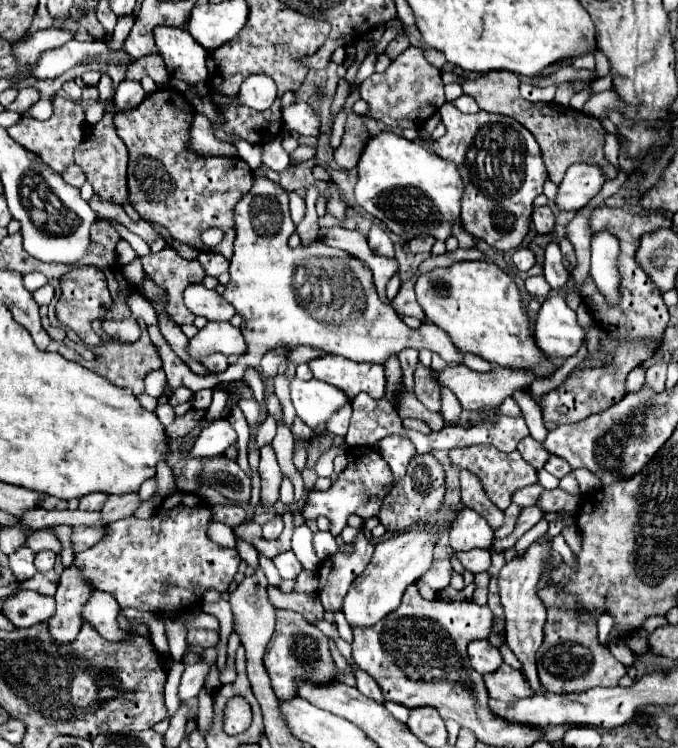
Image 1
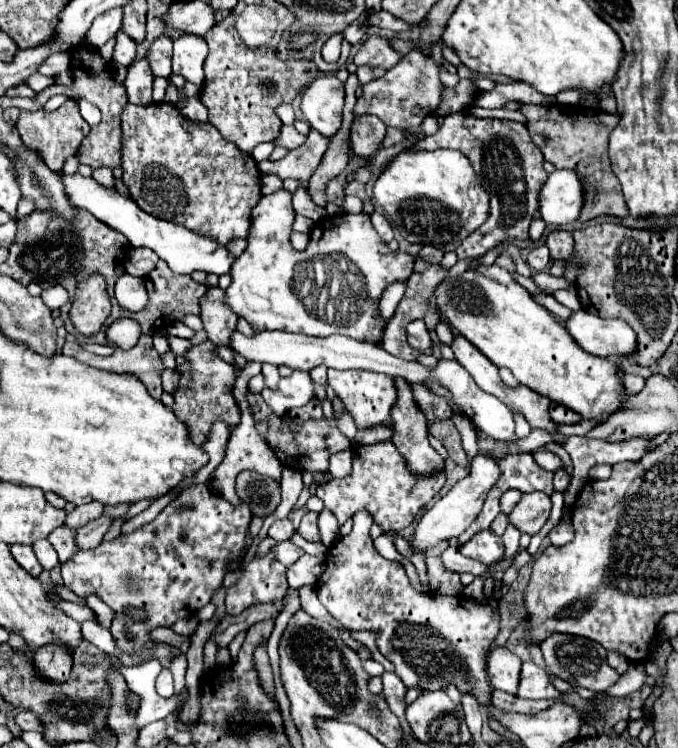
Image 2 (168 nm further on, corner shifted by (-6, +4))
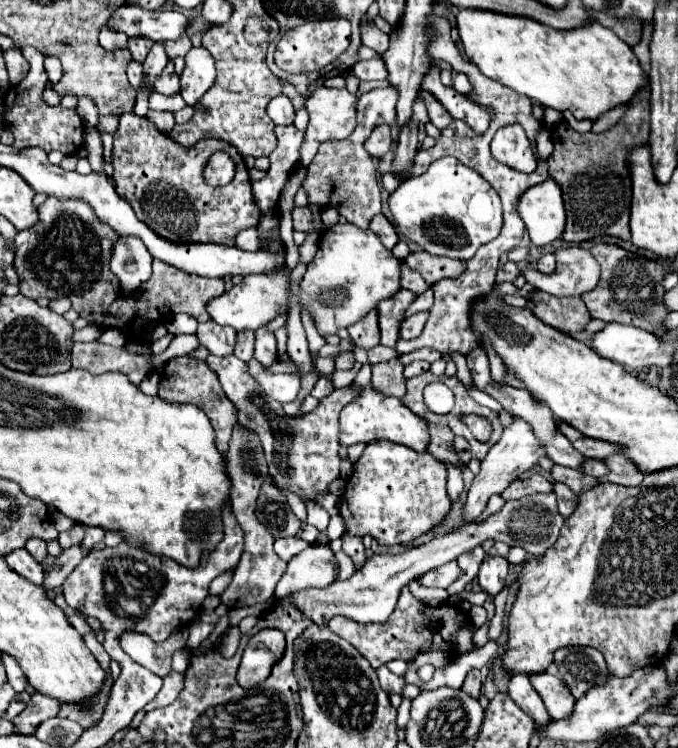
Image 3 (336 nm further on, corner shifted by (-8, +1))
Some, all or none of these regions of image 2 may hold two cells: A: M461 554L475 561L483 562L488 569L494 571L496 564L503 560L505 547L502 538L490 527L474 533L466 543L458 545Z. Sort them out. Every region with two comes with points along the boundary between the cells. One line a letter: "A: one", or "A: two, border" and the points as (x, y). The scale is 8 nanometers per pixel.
A: one

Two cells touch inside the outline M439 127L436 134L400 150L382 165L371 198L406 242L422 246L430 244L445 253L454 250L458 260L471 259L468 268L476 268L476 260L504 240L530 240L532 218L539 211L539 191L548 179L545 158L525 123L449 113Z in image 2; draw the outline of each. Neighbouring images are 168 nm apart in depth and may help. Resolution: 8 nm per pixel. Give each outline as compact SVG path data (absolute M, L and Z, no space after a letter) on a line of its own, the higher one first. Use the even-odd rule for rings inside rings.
M449 113L444 117L444 122L439 126L438 132L434 135L426 136L415 145L410 145L411 150L437 150L456 149L462 152L473 166L474 173L480 179L481 186L490 197L489 216L478 229L469 234L465 241L461 242L455 250L459 259L468 258L472 262L469 269L476 268L476 260L487 253L491 248L497 246L504 240L520 240L528 242L530 240L529 228L535 212L539 211L539 191L548 179L548 173L544 169L545 158L542 151L534 144L525 123L512 121L509 119L498 119L496 117L474 117L461 113Z
M407 146L386 161L381 169L374 182L371 198L376 208L384 213L394 228L398 228L398 232L408 243L422 246L430 244L445 253L455 251L489 216L490 197L482 188L470 160L456 149L411 150Z

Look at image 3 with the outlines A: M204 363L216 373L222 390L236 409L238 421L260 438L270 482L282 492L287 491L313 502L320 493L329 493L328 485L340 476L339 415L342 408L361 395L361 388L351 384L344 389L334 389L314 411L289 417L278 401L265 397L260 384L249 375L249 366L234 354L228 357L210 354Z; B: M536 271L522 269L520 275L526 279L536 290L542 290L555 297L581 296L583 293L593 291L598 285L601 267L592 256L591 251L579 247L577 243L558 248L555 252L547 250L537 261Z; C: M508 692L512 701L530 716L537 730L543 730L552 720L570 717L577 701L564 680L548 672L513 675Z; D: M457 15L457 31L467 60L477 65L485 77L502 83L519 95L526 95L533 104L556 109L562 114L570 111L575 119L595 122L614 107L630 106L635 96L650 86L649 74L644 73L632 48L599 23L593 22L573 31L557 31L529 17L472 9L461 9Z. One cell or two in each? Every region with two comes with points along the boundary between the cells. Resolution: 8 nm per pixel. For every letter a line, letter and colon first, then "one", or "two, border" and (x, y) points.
A: one
B: two, border (553, 252), (556, 261), (554, 270), (548, 273), (536, 271)
C: two, border (529, 676), (532, 688), (540, 697), (552, 719)
D: one

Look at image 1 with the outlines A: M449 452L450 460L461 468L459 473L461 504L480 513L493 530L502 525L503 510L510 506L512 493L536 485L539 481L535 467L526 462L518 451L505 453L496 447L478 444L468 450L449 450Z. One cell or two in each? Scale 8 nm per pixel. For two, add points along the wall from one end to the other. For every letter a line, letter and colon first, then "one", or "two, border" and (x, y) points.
A: two, border (461, 469), (471, 471), (477, 477), (487, 497), (502, 511)

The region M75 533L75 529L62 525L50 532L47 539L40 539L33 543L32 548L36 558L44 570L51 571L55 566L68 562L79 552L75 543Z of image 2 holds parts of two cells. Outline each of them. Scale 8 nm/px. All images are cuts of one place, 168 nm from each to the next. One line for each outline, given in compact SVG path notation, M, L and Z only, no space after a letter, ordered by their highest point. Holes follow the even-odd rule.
M62 525L48 534L48 542L56 550L60 563L68 562L74 554L79 552L79 548L75 543L75 533L75 529Z
M48 539L37 540L33 543L32 548L44 570L51 571L55 566L61 564L56 550L48 542Z

